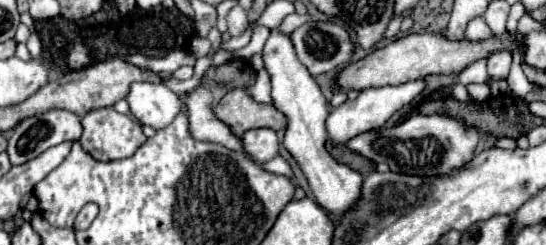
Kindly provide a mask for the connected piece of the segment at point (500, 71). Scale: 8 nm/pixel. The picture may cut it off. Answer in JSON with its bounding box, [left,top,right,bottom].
[488,49,512,79]

